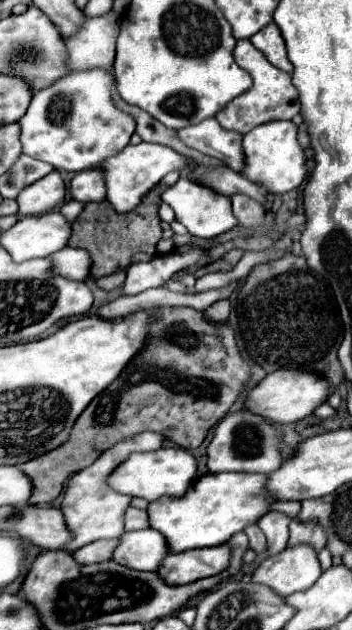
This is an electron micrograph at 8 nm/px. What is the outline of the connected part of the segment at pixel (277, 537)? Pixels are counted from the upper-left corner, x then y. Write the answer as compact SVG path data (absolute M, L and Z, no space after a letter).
M267 513L267 515L263 515L263 517L257 521L257 525L261 527L261 531L263 531L265 537L267 537L267 549L265 549L265 551L259 551L257 557L253 559L253 563L243 565L241 573L253 573L253 571L261 565L261 559L273 557L273 555L277 555L279 551L285 549L287 539L289 539L289 529L287 529L289 521L291 521L291 519L285 517L285 515L281 515L281 513Z

